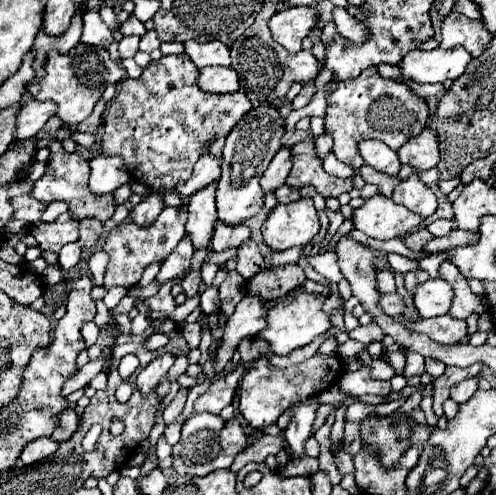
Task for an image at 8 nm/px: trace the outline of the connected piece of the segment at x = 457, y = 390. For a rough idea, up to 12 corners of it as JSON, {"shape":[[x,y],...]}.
{"shape":[[477,377],[465,379],[451,389],[451,399],[469,401],[477,389]]}

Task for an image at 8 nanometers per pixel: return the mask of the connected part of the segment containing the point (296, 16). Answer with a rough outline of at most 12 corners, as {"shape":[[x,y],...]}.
{"shape":[[289,7],[269,21],[289,53],[315,29],[317,7]]}

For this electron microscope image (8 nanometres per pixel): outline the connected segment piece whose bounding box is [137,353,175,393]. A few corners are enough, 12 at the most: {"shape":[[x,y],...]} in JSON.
{"shape":[[159,355],[139,375],[141,393],[151,393],[175,363],[175,355]]}

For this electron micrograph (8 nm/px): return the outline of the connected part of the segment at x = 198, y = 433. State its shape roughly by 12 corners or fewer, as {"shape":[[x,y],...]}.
{"shape":[[235,417],[185,421],[173,447],[179,475],[227,469],[247,447]]}

